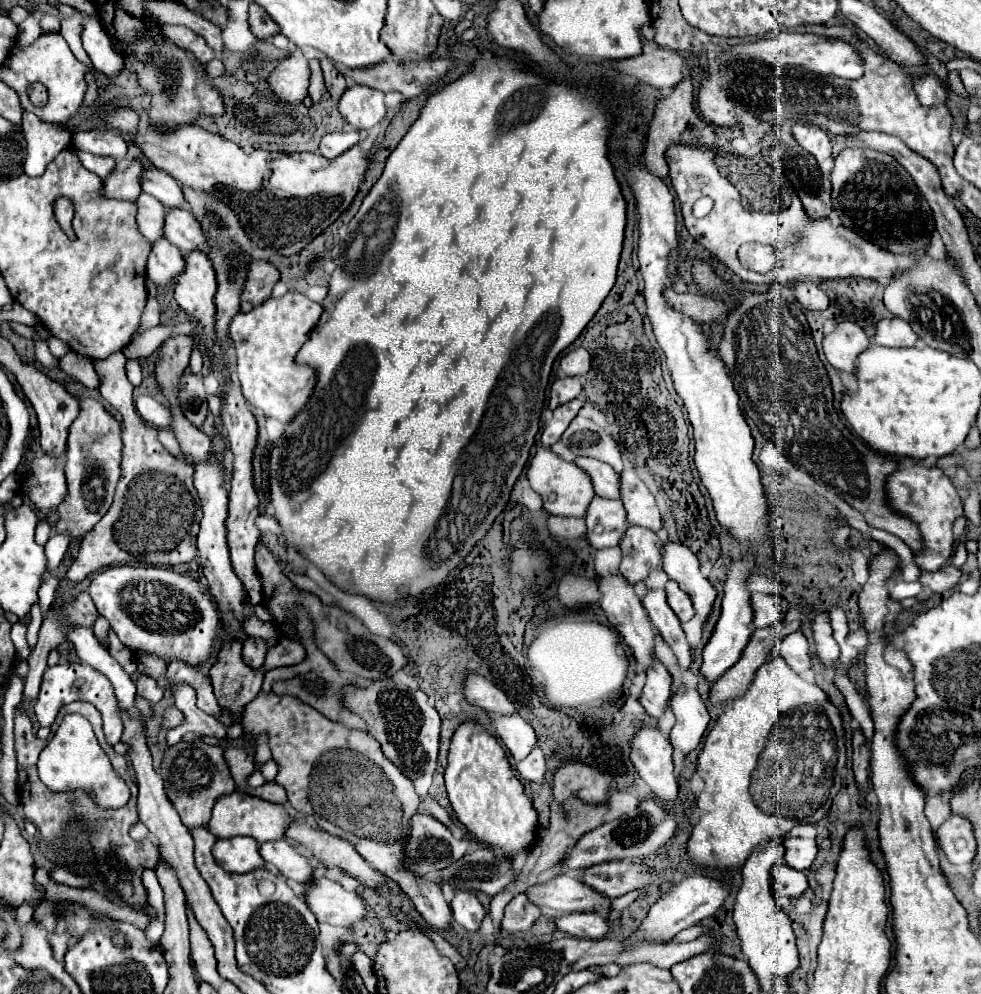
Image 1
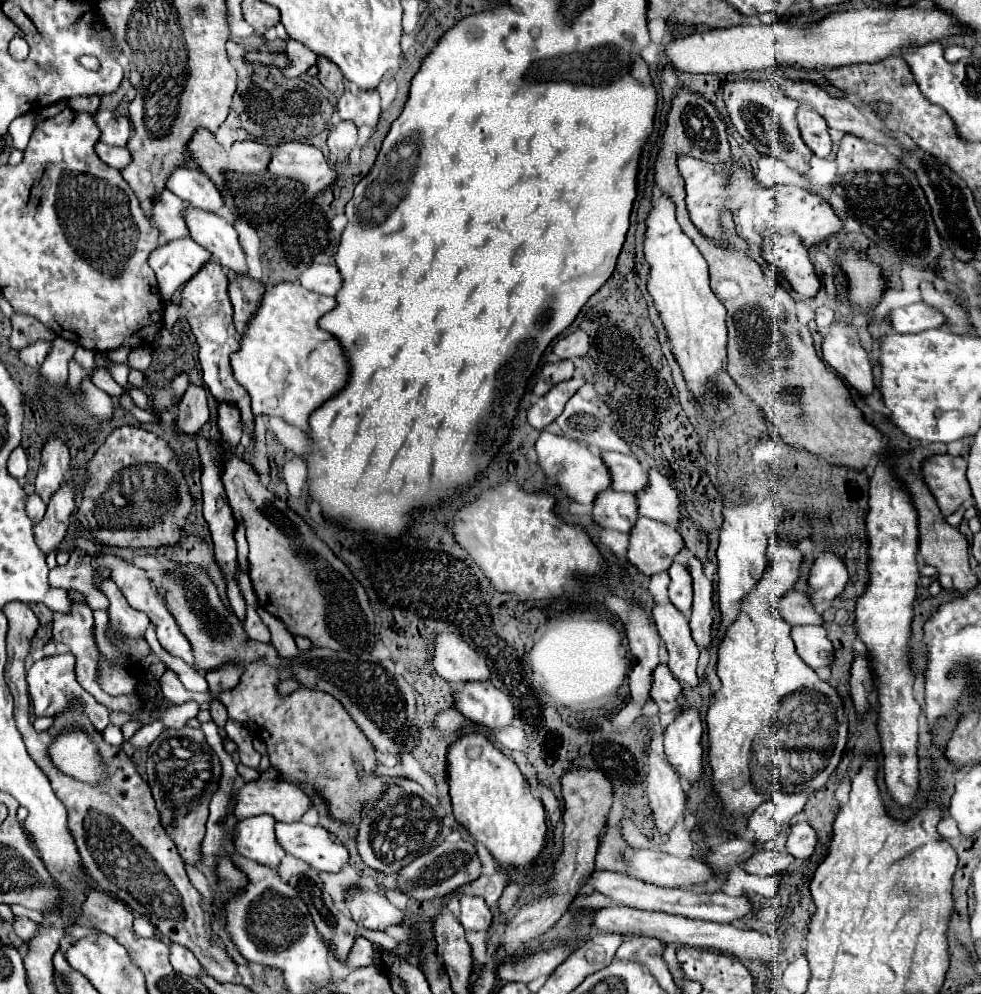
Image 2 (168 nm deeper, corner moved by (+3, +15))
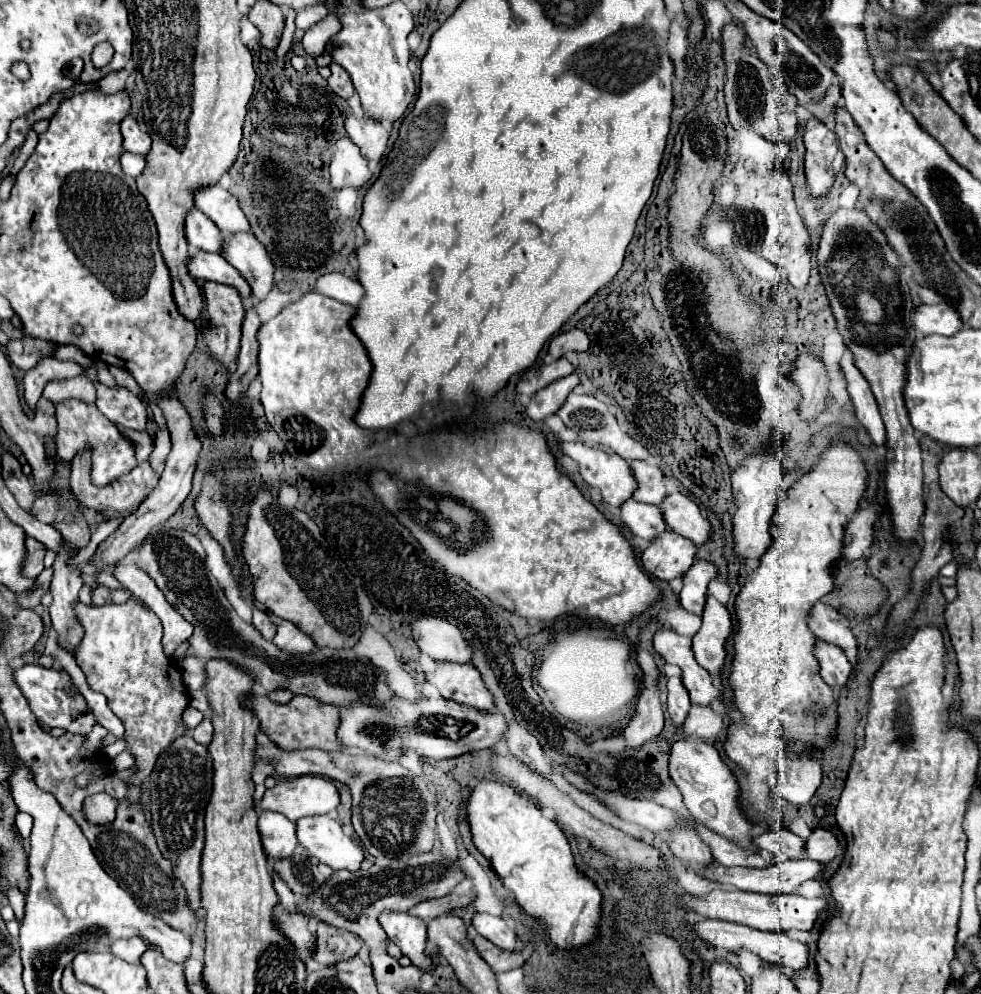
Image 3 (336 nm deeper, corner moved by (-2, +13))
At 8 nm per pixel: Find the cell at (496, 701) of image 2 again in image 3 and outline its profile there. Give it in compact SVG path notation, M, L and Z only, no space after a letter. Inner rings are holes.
M434 661L434 671L428 671L426 679L440 691L444 699L452 699L480 711L494 711L490 691L482 683L478 669L470 663Z

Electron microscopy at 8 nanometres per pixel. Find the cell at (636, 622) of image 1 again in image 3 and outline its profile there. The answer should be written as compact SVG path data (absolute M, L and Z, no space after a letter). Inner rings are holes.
M658 677L644 679L644 691L636 703L636 715L624 729L626 749L640 749L644 743L656 739L664 727L664 713L658 701Z

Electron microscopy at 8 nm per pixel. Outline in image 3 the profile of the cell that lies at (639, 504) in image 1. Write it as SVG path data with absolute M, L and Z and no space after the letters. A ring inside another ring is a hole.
M672 493L662 503L664 519L668 529L678 533L680 537L690 539L696 547L702 547L710 541L712 525L708 517L700 513L700 507L682 493Z

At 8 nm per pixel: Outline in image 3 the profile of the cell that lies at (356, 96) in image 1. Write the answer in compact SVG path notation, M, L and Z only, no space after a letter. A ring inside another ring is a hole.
M354 115L350 119L346 119L346 131L348 137L360 147L362 157L366 157L368 161L380 161L384 151L386 151L386 141L388 141L388 133L384 131L384 127L380 123L372 123L370 119L356 119Z

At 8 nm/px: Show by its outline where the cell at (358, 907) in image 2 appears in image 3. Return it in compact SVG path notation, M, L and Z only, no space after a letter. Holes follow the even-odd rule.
M386 911L386 915L380 915L380 923L388 939L400 947L402 955L410 957L414 967L424 973L432 973L436 969L436 963L426 955L426 925L422 919L408 913Z

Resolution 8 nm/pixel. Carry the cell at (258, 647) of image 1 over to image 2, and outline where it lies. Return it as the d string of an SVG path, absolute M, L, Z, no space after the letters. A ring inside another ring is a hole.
M247 605L247 619L245 619L243 627L245 627L245 633L249 635L249 639L269 643L269 629L263 625L261 617L257 615L257 605Z

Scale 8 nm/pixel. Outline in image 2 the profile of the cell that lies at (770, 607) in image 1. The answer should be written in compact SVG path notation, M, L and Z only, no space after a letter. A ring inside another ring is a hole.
M789 591L785 593L777 603L777 613L789 623L789 625L823 625L821 615L809 605L807 595L799 591Z

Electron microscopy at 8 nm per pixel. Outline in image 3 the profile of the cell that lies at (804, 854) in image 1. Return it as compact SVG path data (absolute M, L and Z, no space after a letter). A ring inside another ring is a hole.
M814 829L814 833L806 841L806 857L820 863L830 863L836 855L838 855L836 835L828 829Z

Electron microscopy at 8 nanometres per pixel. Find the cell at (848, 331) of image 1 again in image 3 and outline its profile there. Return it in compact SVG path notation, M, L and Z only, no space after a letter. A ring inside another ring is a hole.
M850 349L844 351L840 365L842 365L844 377L848 381L848 393L850 393L850 399L854 403L858 421L864 425L864 429L872 437L874 445L886 447L886 429L884 429L884 423L880 419L880 411L878 411L878 405L876 405L876 399L874 399L864 375L856 369Z

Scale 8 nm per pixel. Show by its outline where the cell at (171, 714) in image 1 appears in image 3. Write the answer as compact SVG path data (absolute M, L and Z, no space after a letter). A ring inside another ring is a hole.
M250 695L244 699L244 703L252 711L256 711L256 715L260 719L260 729L266 735L270 735L270 739L274 739L274 743L278 743L278 747L282 747L286 751L294 751L294 749L340 751L342 749L336 739L340 715L338 715L338 707L334 707L334 705L322 703L308 695L292 697L292 701L286 705L272 703L266 695Z

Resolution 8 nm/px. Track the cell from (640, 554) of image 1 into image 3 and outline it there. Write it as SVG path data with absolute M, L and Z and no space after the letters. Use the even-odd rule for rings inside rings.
M668 529L658 535L642 553L642 565L650 575L662 581L670 581L682 577L692 567L694 555L694 543L682 539L680 535L674 535L674 531Z

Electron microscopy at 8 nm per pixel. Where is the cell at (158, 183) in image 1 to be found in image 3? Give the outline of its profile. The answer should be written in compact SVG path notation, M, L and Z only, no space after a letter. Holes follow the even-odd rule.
M220 185L196 191L196 207L208 215L224 235L252 233L244 211L238 207L238 199L224 191Z

